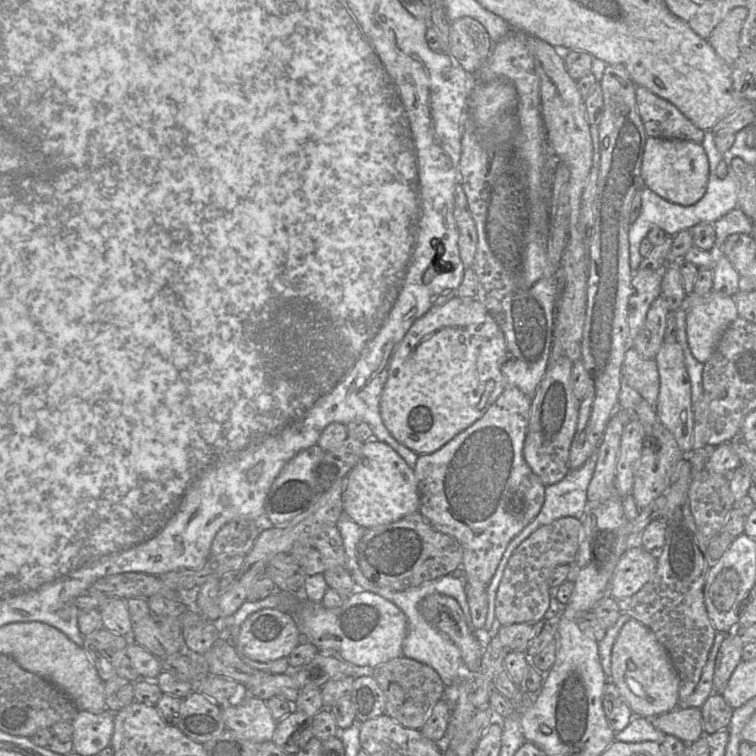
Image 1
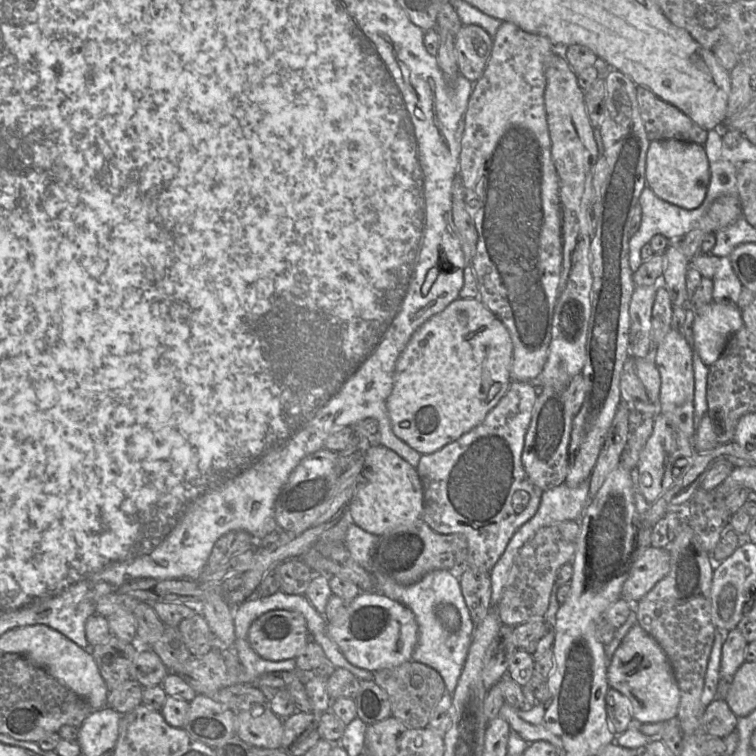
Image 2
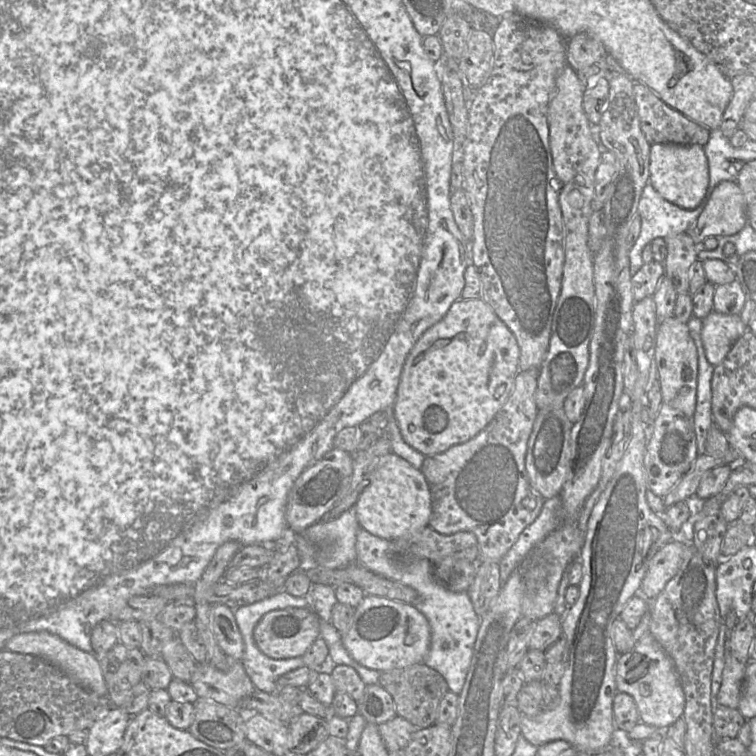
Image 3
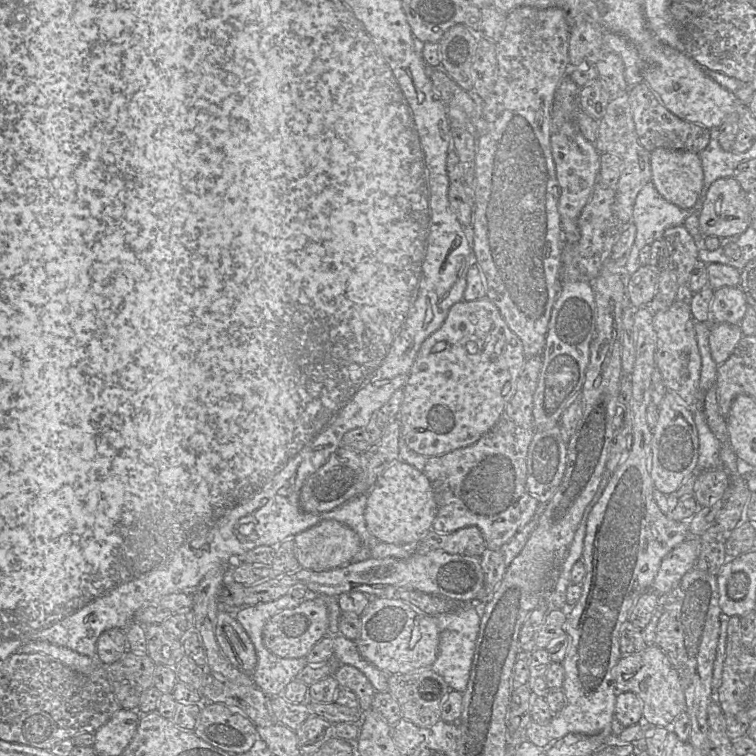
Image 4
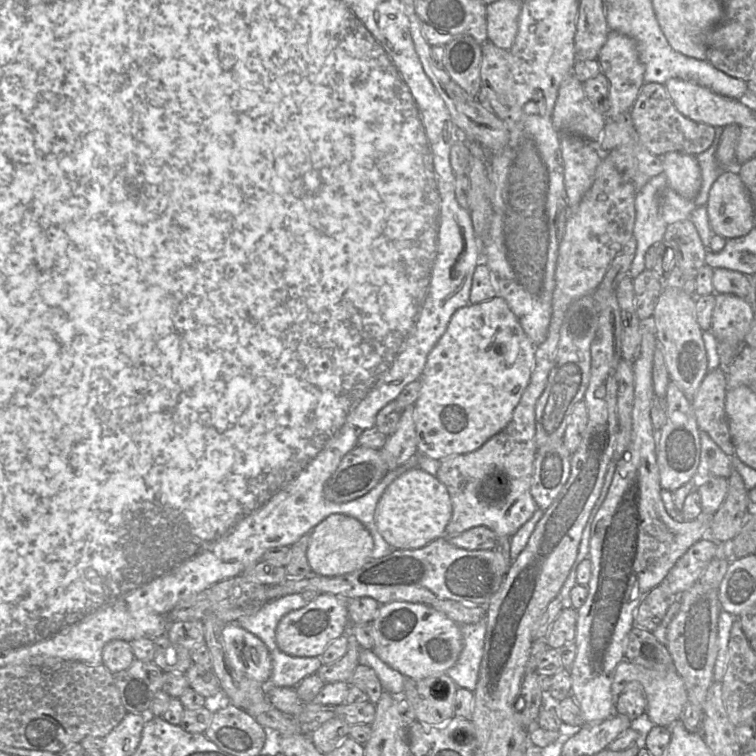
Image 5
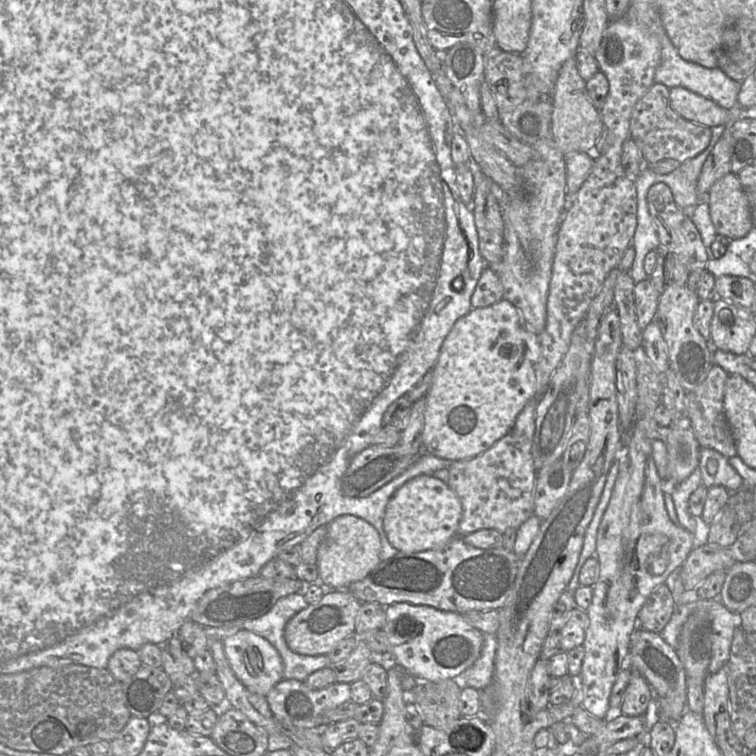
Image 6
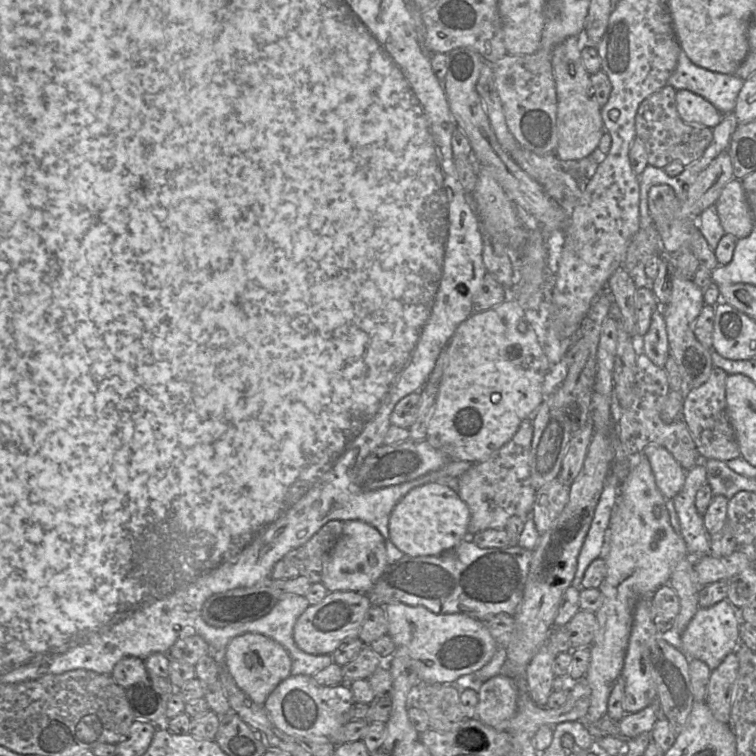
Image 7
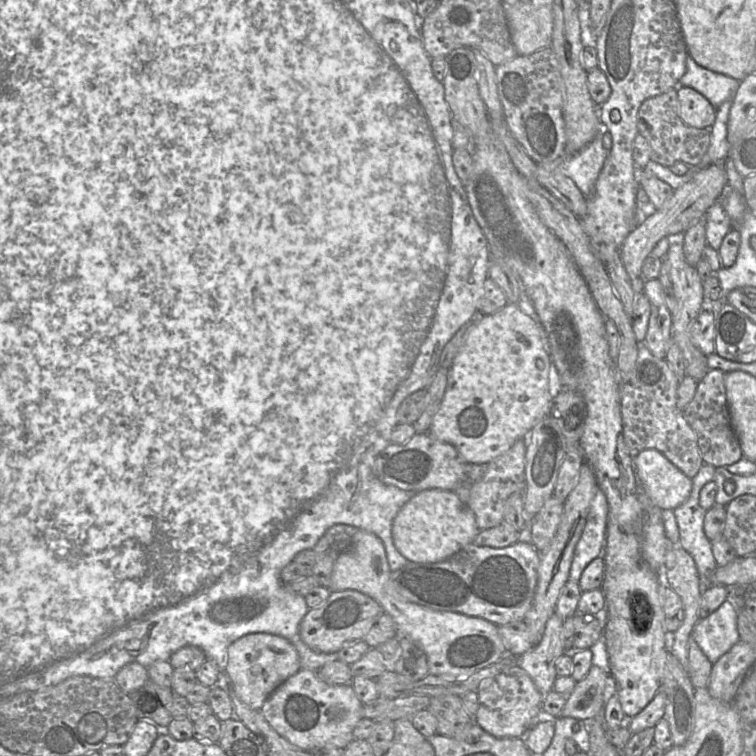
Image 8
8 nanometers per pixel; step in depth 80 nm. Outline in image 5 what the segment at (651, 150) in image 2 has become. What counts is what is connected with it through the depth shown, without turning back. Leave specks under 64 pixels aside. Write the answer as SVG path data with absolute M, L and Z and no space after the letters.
M680 152L661 155L668 185L680 196L695 199L702 186L701 169L696 156Z

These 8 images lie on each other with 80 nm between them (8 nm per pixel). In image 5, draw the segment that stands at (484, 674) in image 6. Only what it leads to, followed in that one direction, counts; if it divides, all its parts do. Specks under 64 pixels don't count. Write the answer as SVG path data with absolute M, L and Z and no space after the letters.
M486 618L477 623L461 624L460 630L463 648L457 662L446 671L446 674L458 687L474 692L483 654Z

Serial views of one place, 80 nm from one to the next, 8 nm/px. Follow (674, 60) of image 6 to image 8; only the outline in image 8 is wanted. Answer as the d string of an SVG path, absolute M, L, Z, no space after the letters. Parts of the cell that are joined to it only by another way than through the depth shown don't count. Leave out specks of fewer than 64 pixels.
M689 54L686 58L686 72L679 81L679 86L695 89L706 97L715 108L733 98L739 85L740 81L730 76L698 65Z

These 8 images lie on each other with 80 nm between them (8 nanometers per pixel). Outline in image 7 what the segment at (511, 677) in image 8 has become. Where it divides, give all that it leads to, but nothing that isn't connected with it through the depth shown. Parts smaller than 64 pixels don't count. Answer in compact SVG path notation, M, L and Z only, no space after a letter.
M498 674L477 686L476 717L498 731L507 731L517 710L518 688L511 677Z

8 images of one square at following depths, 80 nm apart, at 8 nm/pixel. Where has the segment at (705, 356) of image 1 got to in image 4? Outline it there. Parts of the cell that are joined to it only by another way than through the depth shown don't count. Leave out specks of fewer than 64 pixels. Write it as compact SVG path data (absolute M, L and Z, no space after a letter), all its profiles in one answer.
M712 324L709 334L709 347L712 359L716 364L724 363L742 338L739 324Z

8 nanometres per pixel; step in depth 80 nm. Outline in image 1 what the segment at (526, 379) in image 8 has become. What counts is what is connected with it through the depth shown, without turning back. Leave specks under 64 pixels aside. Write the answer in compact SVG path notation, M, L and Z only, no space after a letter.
M454 297L443 304L431 307L412 324L395 350L390 362L387 379L380 398L380 413L384 425L398 442L419 455L429 454L439 450L457 434L480 419L507 388L508 384L501 371L501 365L505 358L505 354L506 341L501 329L484 305L476 298L464 300L459 297Z

